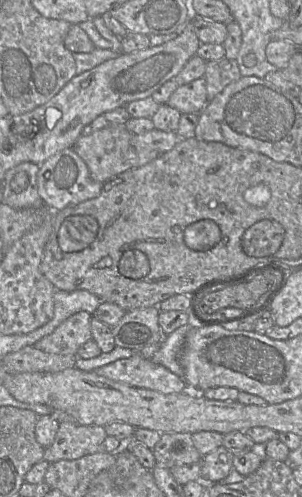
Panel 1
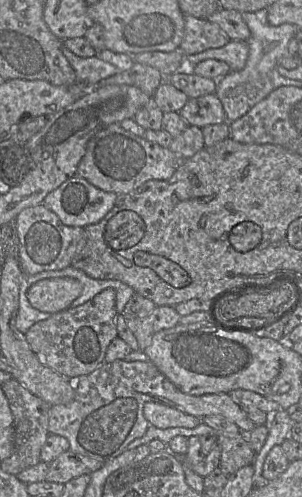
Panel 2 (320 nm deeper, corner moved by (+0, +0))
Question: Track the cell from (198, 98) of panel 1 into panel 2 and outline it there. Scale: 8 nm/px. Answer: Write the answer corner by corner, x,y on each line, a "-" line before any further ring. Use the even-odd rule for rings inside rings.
215,93
189,98
178,113
188,125
200,128
226,122
223,105

